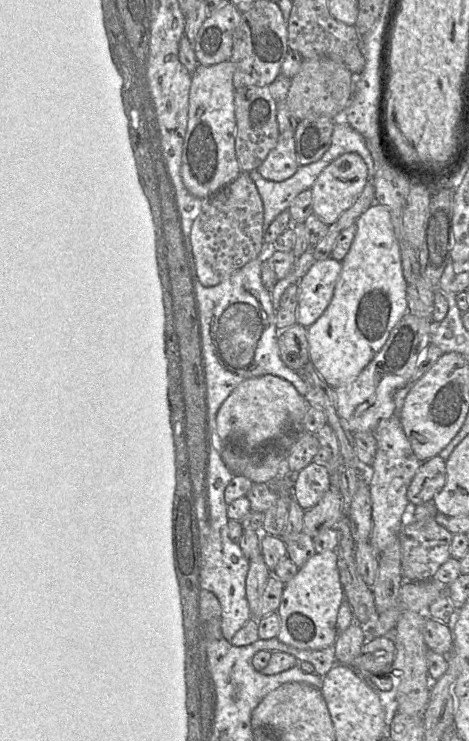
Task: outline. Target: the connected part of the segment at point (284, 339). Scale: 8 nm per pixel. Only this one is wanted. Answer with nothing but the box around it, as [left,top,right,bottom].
[277,324,310,371]

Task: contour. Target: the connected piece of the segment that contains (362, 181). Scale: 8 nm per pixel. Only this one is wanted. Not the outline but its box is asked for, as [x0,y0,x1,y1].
[311,153,369,225]

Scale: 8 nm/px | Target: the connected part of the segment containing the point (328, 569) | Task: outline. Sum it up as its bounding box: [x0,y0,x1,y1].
[277,550,345,650]

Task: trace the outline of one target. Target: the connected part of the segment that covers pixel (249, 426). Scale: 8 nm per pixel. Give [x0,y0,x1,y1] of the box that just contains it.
[217,375,311,451]

